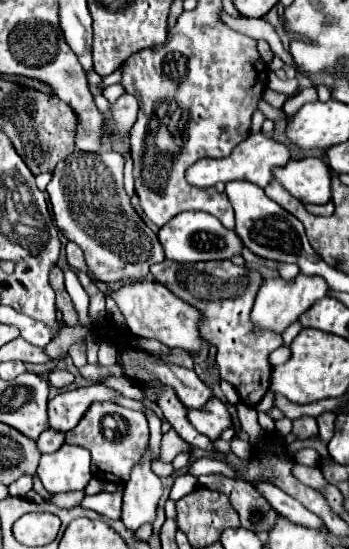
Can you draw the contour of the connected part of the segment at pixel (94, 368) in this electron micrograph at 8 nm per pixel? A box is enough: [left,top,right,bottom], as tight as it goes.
[80,365,122,381]

